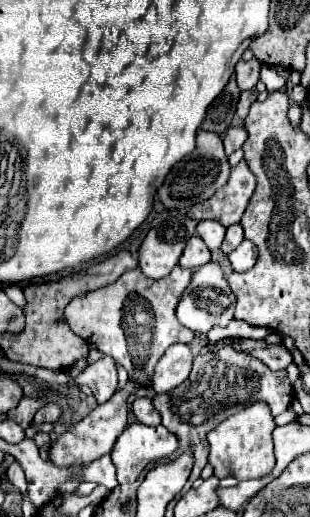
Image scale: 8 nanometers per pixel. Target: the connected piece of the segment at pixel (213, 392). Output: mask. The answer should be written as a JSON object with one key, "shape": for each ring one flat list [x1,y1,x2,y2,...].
{"shape":[[231,349,197,355,197,359,193,361,191,375,185,383,175,387,173,393,157,394,153,398,153,404,163,419,161,423,178,437,177,455,190,447,193,449,194,466,180,495,192,488,193,482,200,478,202,469,207,465,207,439,205,439,207,431,211,431,231,413,239,413,239,409,255,401,265,401,271,413,279,415,291,405,291,399,293,399,293,387,287,379,287,371,273,373,269,367,263,367,259,359,237,355]]}

